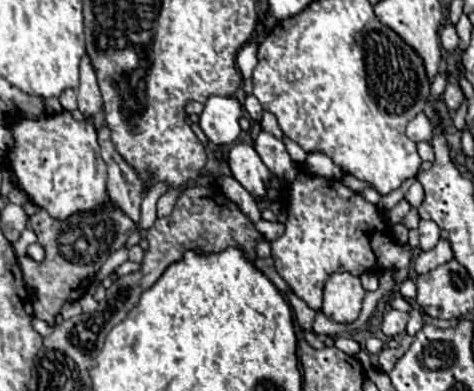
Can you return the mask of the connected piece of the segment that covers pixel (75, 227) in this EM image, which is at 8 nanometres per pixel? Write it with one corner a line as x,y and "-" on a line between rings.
113,200
101,204
95,212
101,214
77,212
67,220
57,220
51,218
45,210
39,210
29,218
39,244
45,248
45,260
35,262
31,258
21,258
19,266
25,284
33,288
37,296
33,302
35,318
45,320
49,326
55,326
55,316
59,314
63,302
79,300
87,292
97,270
103,266
113,250
119,250
125,244
129,232
133,232
135,228
135,222

